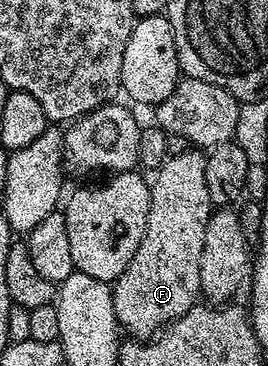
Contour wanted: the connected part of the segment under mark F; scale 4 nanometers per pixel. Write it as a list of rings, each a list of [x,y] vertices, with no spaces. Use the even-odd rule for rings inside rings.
[[[206,156],[195,161],[195,177],[171,177],[167,181],[167,209],[152,207],[145,235],[123,274],[113,282],[116,319],[135,339],[151,339],[164,327],[185,315],[200,300],[199,268],[205,243],[205,227],[213,206],[205,183]]]

